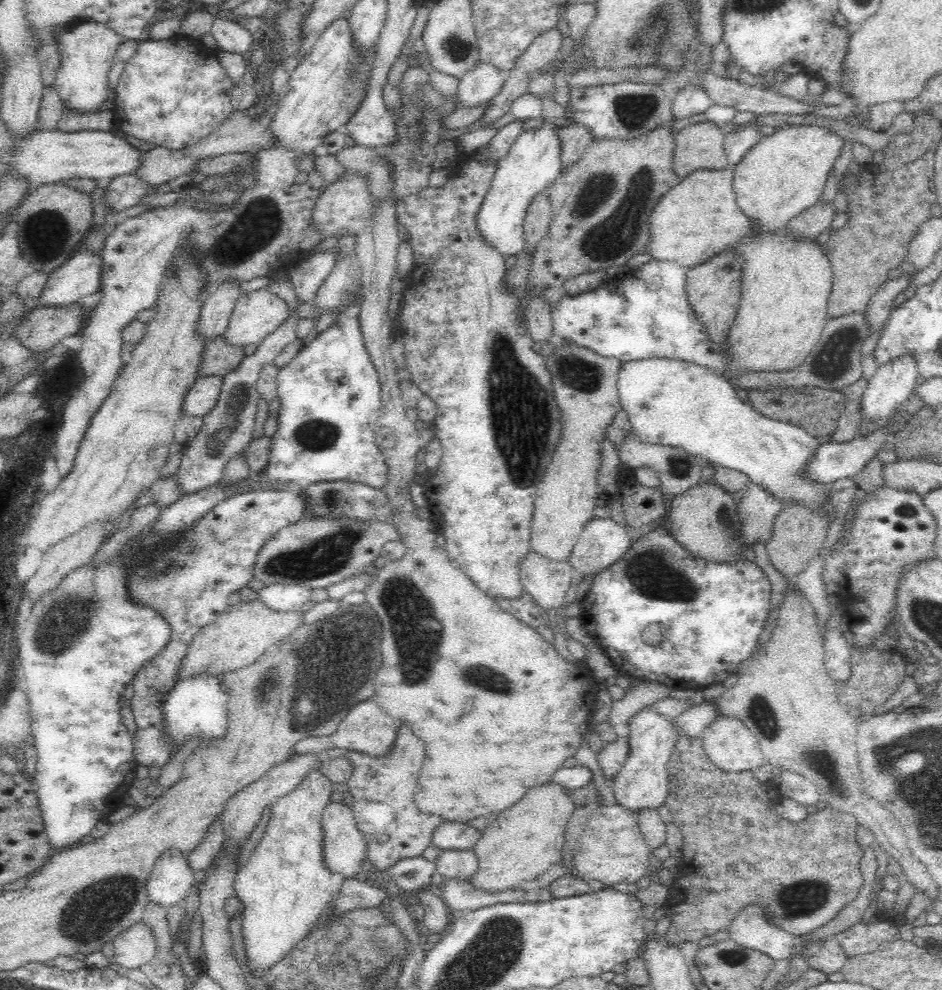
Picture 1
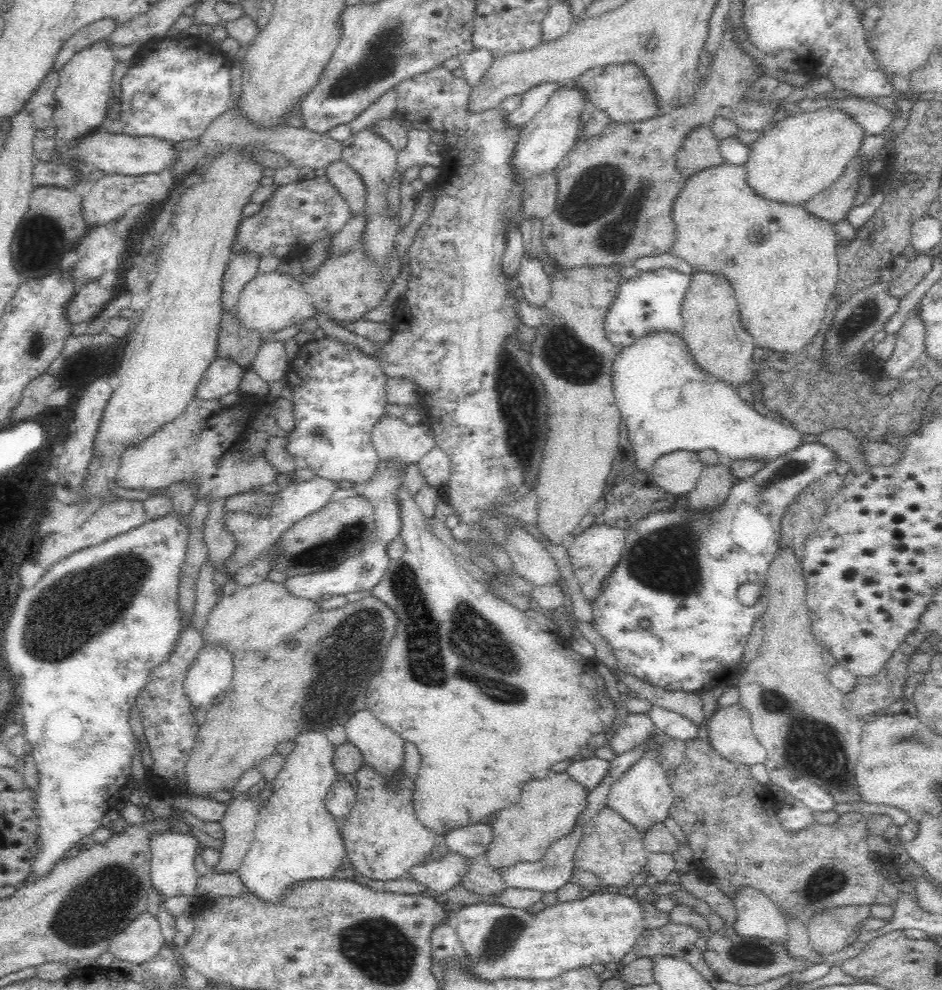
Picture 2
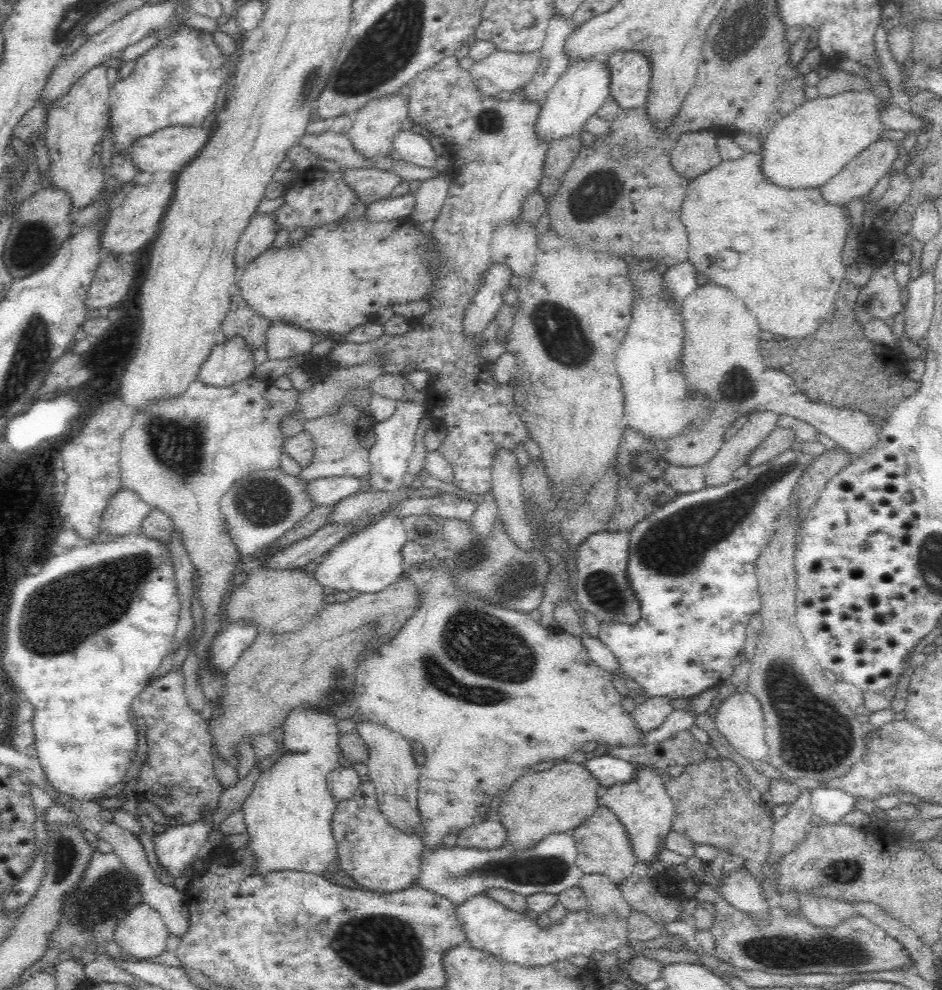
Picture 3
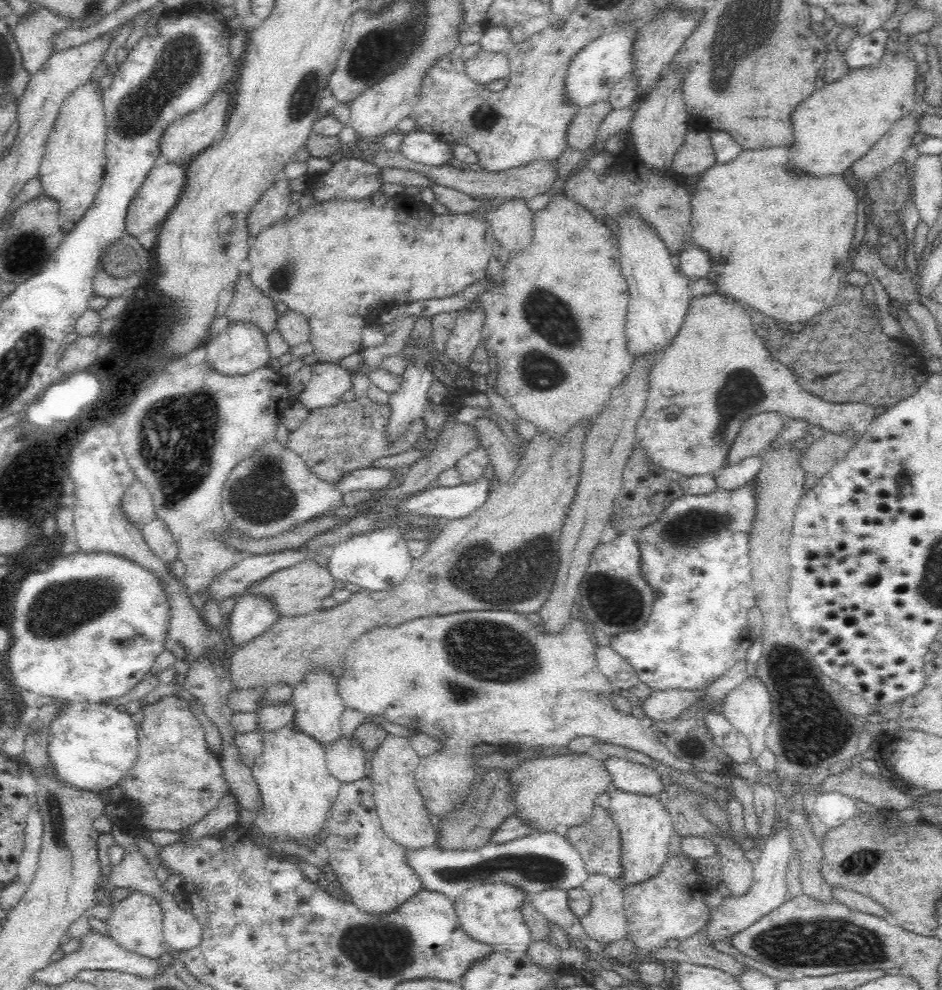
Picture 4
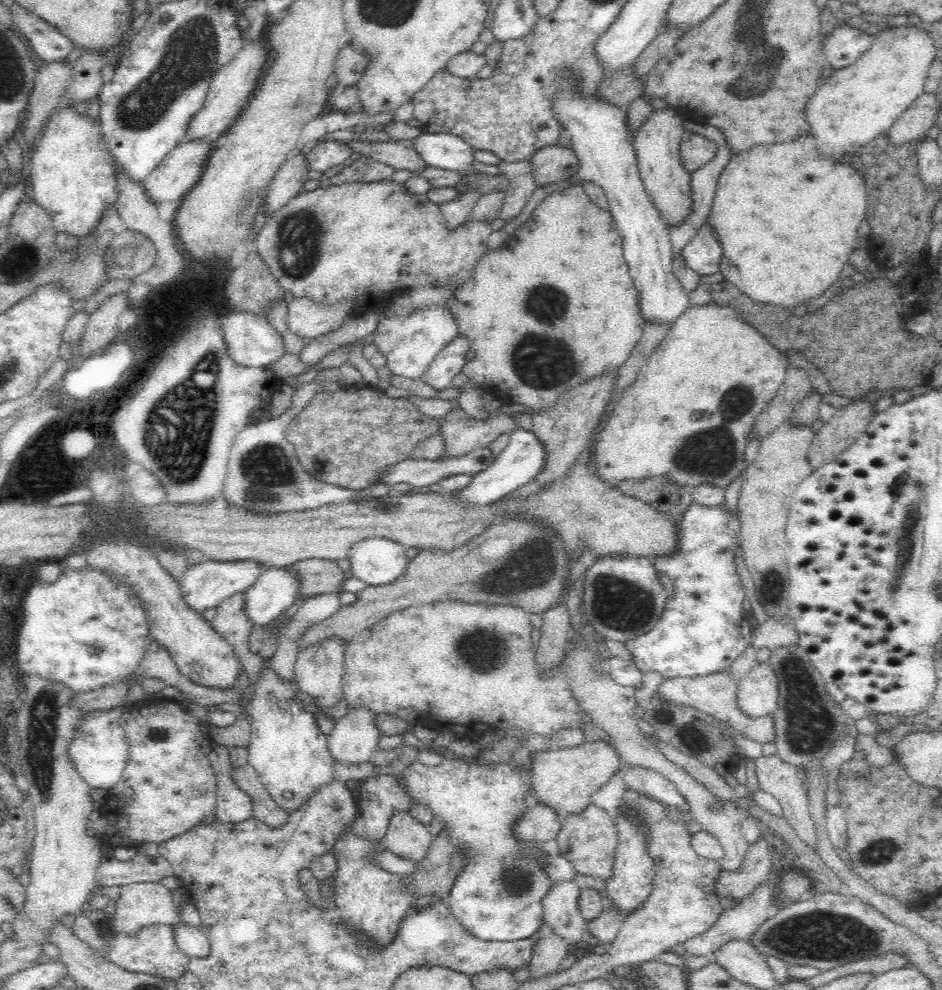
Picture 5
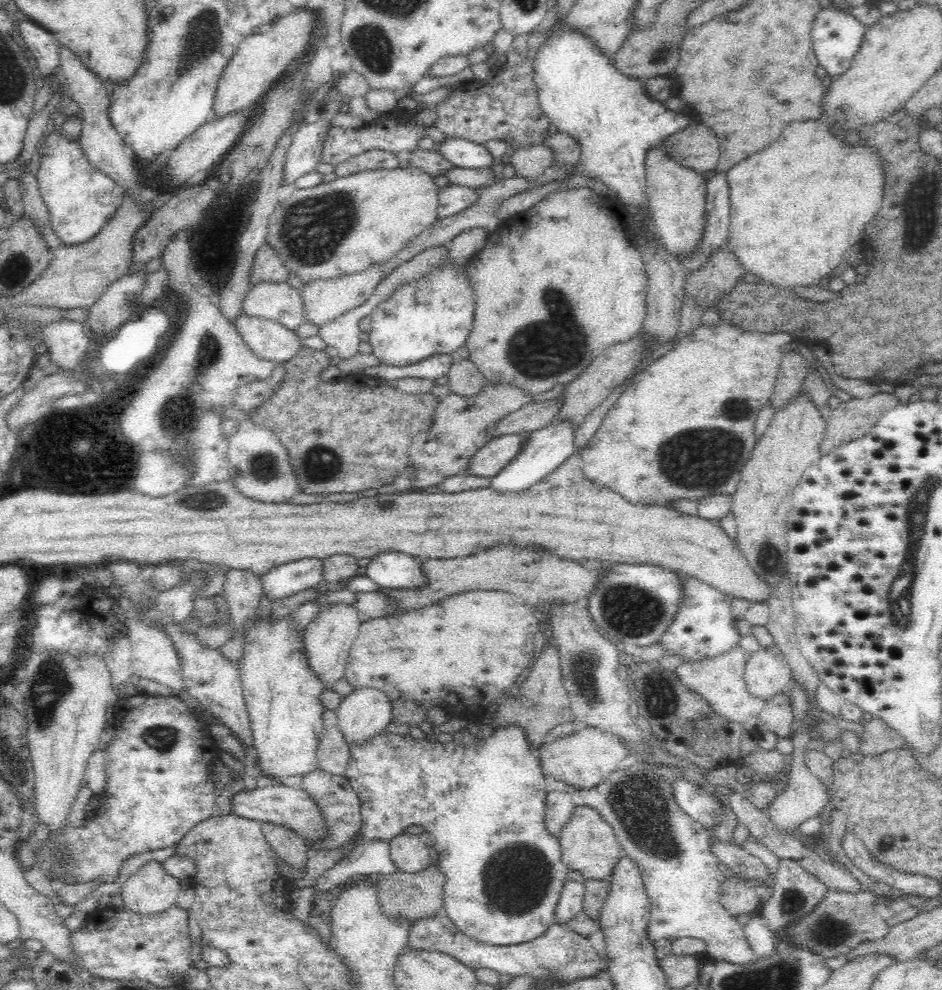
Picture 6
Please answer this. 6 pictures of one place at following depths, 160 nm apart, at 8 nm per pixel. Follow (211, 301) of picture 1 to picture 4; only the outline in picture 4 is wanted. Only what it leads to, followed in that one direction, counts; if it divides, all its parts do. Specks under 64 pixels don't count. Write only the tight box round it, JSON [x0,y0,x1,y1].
[247,175,291,239]

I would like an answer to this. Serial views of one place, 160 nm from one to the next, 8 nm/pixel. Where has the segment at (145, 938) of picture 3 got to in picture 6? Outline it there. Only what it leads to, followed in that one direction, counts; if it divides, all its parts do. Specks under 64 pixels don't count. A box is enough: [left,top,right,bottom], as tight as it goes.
[121,860,187,914]

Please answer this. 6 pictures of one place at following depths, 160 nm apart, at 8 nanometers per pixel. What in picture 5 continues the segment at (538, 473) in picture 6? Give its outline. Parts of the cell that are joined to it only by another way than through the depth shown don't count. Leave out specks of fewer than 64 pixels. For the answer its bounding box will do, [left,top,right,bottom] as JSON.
[453,429,546,506]

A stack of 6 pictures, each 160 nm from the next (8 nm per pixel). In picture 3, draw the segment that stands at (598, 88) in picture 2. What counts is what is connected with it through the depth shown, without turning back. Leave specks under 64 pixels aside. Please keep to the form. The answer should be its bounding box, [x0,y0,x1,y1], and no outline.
[605,50,652,109]

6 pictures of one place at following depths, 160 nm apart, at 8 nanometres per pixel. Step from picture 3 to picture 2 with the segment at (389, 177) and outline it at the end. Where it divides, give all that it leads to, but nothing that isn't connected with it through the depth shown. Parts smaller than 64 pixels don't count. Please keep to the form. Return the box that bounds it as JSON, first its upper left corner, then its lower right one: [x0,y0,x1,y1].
[325,160,366,216]

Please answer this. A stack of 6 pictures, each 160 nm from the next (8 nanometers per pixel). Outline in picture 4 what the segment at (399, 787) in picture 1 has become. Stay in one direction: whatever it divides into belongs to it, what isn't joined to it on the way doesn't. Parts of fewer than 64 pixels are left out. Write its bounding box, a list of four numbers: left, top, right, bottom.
[324,778,423,915]

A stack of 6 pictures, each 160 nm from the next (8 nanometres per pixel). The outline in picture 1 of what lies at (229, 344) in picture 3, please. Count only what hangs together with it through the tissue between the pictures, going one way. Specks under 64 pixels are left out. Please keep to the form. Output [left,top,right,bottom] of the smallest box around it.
[183,376,222,417]

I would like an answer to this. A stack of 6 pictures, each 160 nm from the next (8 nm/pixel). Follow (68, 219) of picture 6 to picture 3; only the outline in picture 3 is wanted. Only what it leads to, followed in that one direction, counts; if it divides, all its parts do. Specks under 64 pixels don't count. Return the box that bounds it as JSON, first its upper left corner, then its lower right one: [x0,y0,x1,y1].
[44,65,110,208]

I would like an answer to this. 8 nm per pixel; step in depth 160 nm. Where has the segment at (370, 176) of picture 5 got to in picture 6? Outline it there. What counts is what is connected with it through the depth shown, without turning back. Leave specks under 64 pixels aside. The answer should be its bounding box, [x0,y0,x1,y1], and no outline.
[335,149,399,177]

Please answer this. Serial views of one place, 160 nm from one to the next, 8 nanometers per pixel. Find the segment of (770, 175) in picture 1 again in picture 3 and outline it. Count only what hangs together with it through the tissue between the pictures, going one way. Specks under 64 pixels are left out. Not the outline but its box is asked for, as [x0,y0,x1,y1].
[761,88,892,189]

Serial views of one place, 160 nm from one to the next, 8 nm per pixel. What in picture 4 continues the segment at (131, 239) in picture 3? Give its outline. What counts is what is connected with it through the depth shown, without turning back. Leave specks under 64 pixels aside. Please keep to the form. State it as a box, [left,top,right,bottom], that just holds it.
[125,160,186,237]

